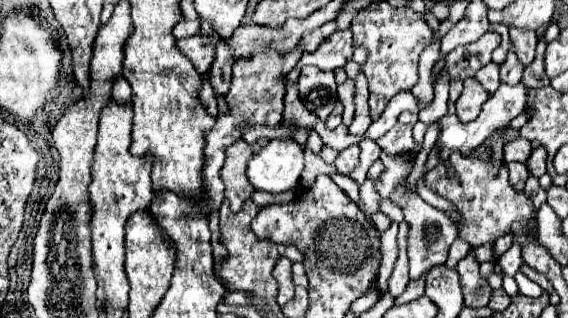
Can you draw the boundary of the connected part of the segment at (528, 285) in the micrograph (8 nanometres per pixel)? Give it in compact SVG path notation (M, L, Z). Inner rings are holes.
M517 272L514 278L519 287L520 294L524 294L532 298L537 298L542 294L542 288L531 279L528 279L522 272Z

